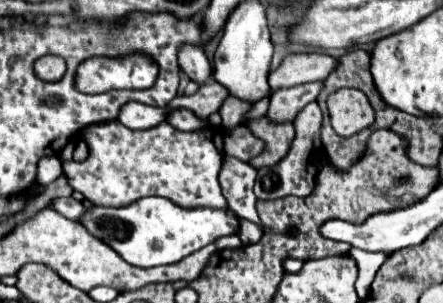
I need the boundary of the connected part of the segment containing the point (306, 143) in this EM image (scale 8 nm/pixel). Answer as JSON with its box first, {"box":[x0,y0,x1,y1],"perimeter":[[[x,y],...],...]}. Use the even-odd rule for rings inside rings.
{"box":[254,102,324,200],"perimeter":[[[312,102],[294,120],[296,138],[294,138],[294,146],[290,146],[290,152],[286,154],[286,158],[282,158],[282,162],[278,162],[278,166],[258,170],[256,184],[254,184],[254,194],[258,200],[276,200],[282,196],[298,196],[298,198],[310,196],[310,192],[316,186],[316,176],[322,168],[322,156],[324,156],[322,140],[320,140],[320,124],[322,124],[322,112],[320,112],[318,104]]]}

